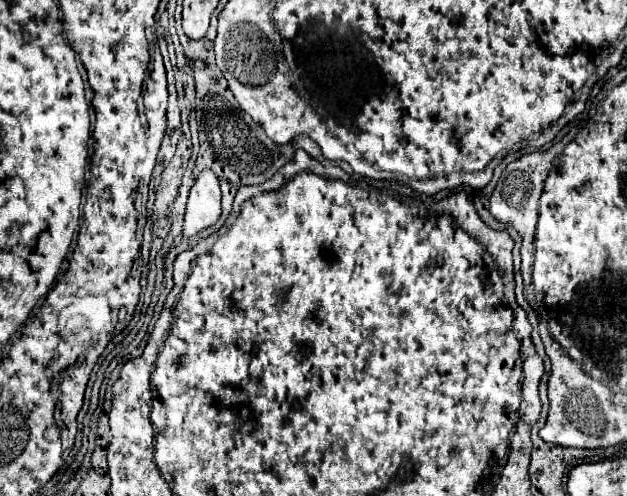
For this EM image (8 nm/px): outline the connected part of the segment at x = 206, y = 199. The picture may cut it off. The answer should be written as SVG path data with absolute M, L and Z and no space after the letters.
M204 170L188 196L188 206L186 206L186 214L184 214L184 230L182 234L186 238L196 236L198 232L214 226L220 218L220 186L218 186L218 178L212 170Z

